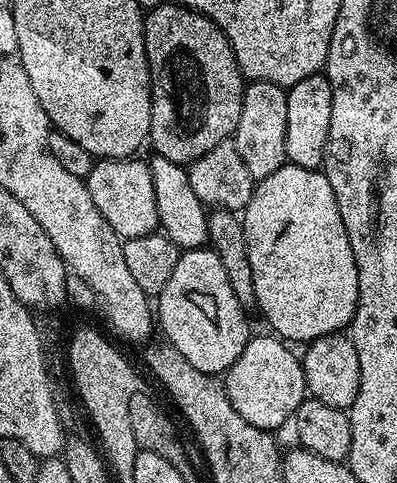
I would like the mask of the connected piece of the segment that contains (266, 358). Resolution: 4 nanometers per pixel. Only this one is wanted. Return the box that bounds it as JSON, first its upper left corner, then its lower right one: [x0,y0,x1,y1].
[222,334,306,432]

